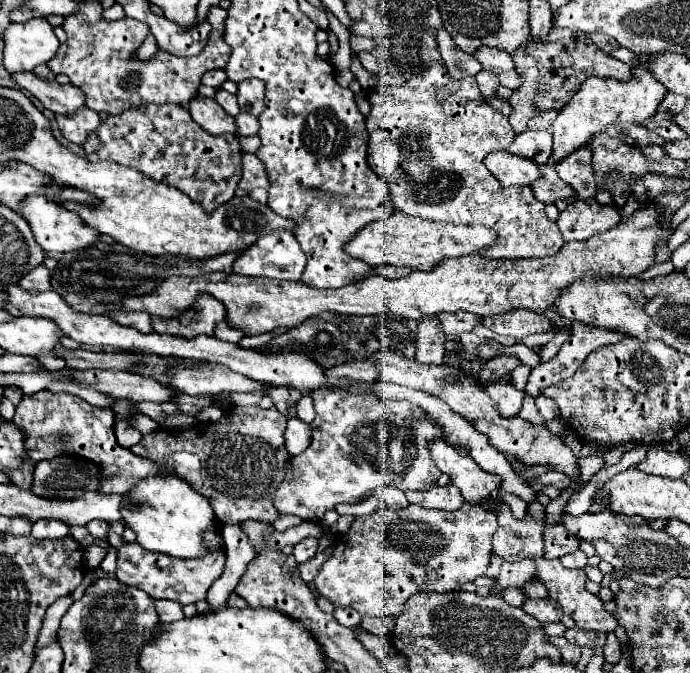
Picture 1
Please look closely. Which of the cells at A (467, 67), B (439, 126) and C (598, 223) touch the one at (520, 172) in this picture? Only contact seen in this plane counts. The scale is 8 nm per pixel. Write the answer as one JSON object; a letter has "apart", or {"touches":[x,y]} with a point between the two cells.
{"A":"apart","B":{"touches":[494,176]},"C":"apart"}

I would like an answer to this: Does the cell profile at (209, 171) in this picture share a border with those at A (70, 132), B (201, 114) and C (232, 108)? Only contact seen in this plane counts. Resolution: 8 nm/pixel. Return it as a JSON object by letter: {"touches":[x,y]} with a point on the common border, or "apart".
{"A":{"touches":[91,132]},"B":{"touches":[204,128]},"C":"apart"}

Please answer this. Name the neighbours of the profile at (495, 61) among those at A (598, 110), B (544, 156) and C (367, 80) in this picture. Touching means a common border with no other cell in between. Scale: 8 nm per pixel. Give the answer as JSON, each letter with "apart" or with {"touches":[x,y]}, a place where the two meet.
{"A":"apart","B":"apart","C":"apart"}

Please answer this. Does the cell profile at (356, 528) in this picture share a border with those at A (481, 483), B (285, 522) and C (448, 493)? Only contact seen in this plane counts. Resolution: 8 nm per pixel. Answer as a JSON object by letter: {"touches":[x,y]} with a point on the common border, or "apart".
{"A":{"touches":[471,504]},"B":"apart","C":{"touches":[437,509]}}

